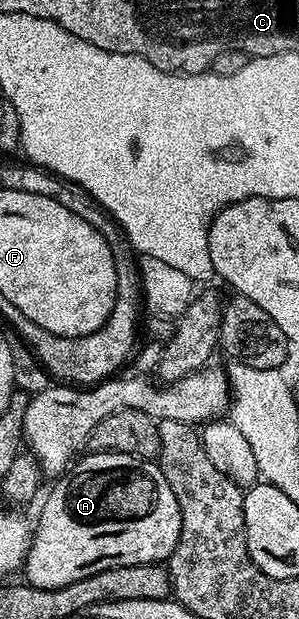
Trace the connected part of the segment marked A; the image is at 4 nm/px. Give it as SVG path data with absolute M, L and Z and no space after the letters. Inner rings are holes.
M90 451L88 455L82 455L72 467L52 481L53 489L41 508L37 524L35 520L23 565L24 579L33 588L62 588L103 570L165 562L179 542L179 502L175 502L175 494L171 486L167 486L160 464L122 452Z

